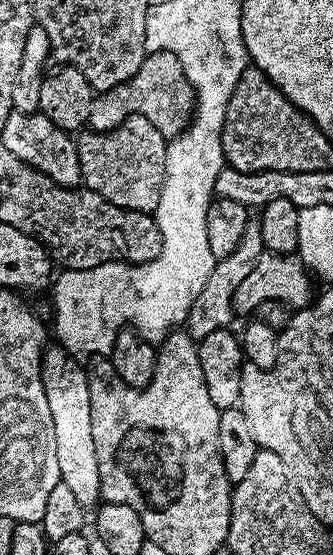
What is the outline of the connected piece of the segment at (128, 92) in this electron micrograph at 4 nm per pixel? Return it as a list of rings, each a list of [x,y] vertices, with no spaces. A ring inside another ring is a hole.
[[[172,52],[147,53],[132,80],[95,93],[88,126],[90,130],[111,130],[134,114],[144,116],[167,140],[178,137],[189,126],[194,117],[194,89],[180,60],[176,60]]]

